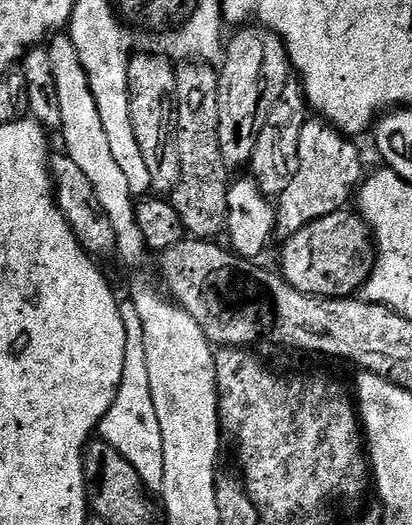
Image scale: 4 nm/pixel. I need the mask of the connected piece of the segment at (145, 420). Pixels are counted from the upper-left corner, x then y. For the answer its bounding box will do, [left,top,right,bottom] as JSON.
[99,300,163,494]

